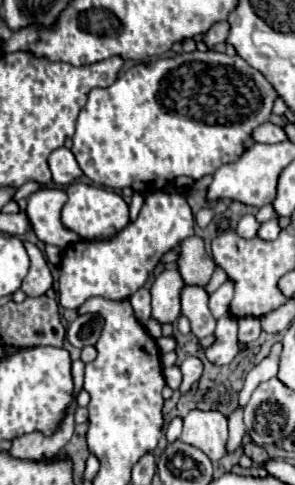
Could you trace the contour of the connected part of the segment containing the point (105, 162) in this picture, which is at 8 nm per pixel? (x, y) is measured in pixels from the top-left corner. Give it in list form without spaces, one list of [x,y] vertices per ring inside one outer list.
[[[194,51],[138,63],[120,75],[110,87],[90,91],[72,137],[72,153],[88,179],[110,189],[132,187],[138,193],[150,193],[164,189],[180,175],[198,181],[242,155],[252,129],[270,119],[276,97],[274,87],[264,79],[264,75],[238,55],[228,57],[226,53],[216,51]]]

